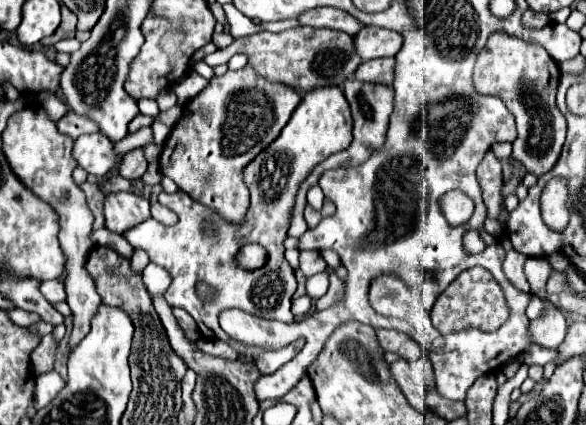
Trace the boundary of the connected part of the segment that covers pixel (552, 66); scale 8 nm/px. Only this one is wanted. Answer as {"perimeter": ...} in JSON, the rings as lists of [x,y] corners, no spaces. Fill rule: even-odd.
{"perimeter":[[[494,33],[486,49],[478,55],[474,67],[474,89],[480,95],[498,95],[516,117],[518,137],[514,145],[514,159],[518,159],[528,173],[540,177],[550,171],[562,151],[566,139],[566,119],[556,107],[556,87],[560,79],[558,63],[536,43],[526,43],[508,33]]]}

